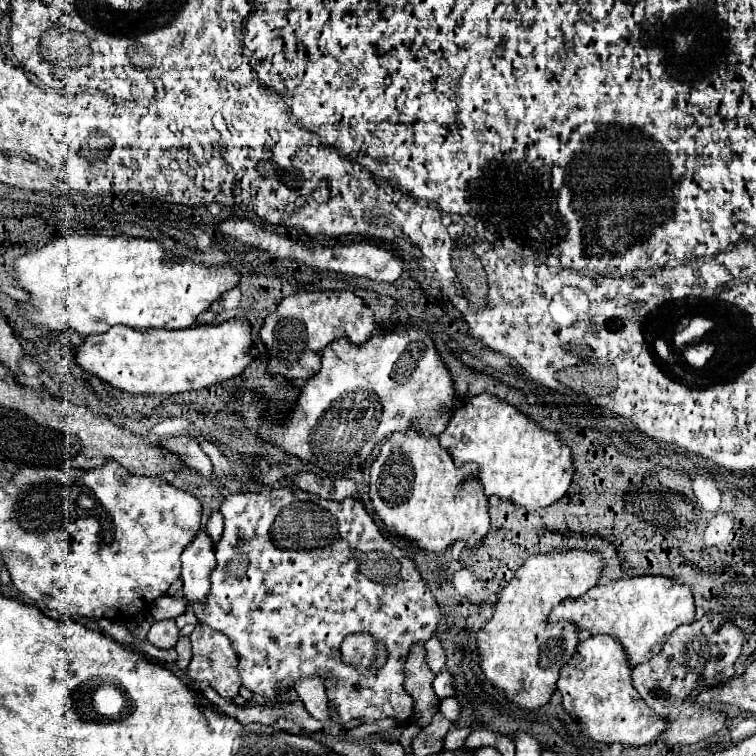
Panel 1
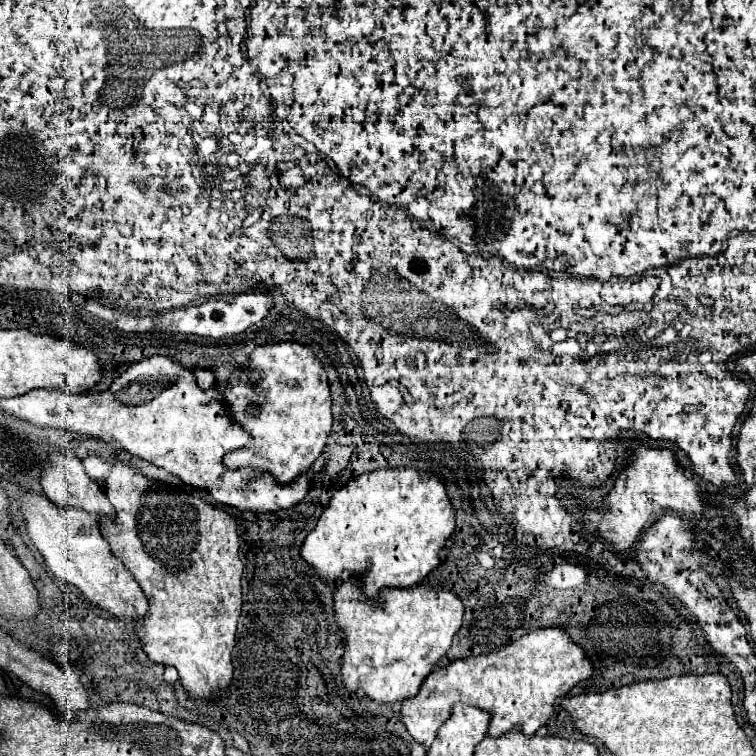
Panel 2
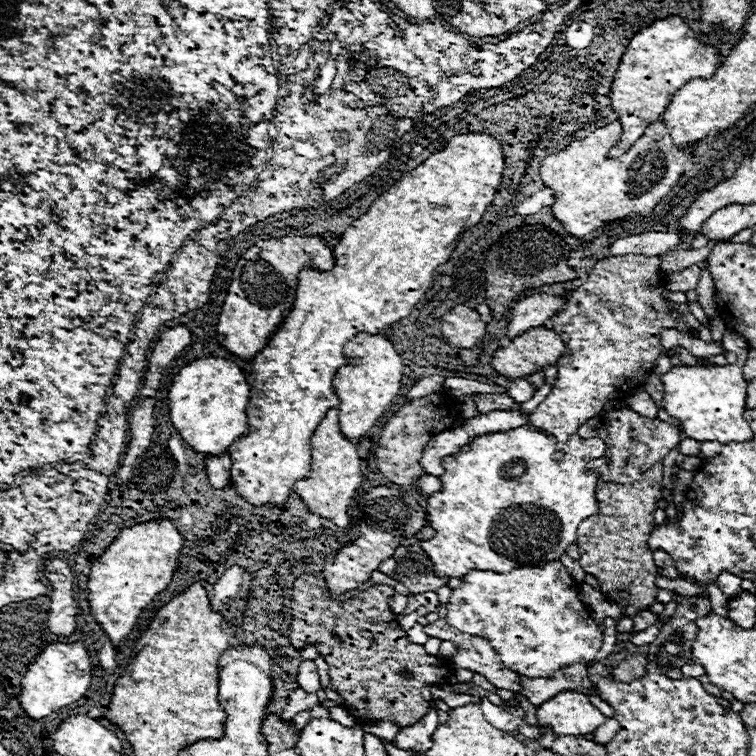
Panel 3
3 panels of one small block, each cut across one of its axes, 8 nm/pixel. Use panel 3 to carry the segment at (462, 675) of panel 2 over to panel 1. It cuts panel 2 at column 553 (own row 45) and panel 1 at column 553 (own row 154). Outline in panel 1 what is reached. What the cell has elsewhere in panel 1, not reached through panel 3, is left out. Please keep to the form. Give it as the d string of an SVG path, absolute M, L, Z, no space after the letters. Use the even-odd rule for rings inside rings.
M638 576L638 578L630 578L630 580L616 580L610 584L600 584L600 586L594 586L592 590L588 590L584 596L568 598L552 610L552 618L576 622L580 632L616 636L626 650L628 662L632 666L636 666L636 664L648 662L654 656L654 648L656 648L656 652L660 652L664 642L672 634L672 630L676 630L680 624L694 622L694 608L696 606L694 606L692 590L686 584L682 584L678 580L670 580L666 576Z

